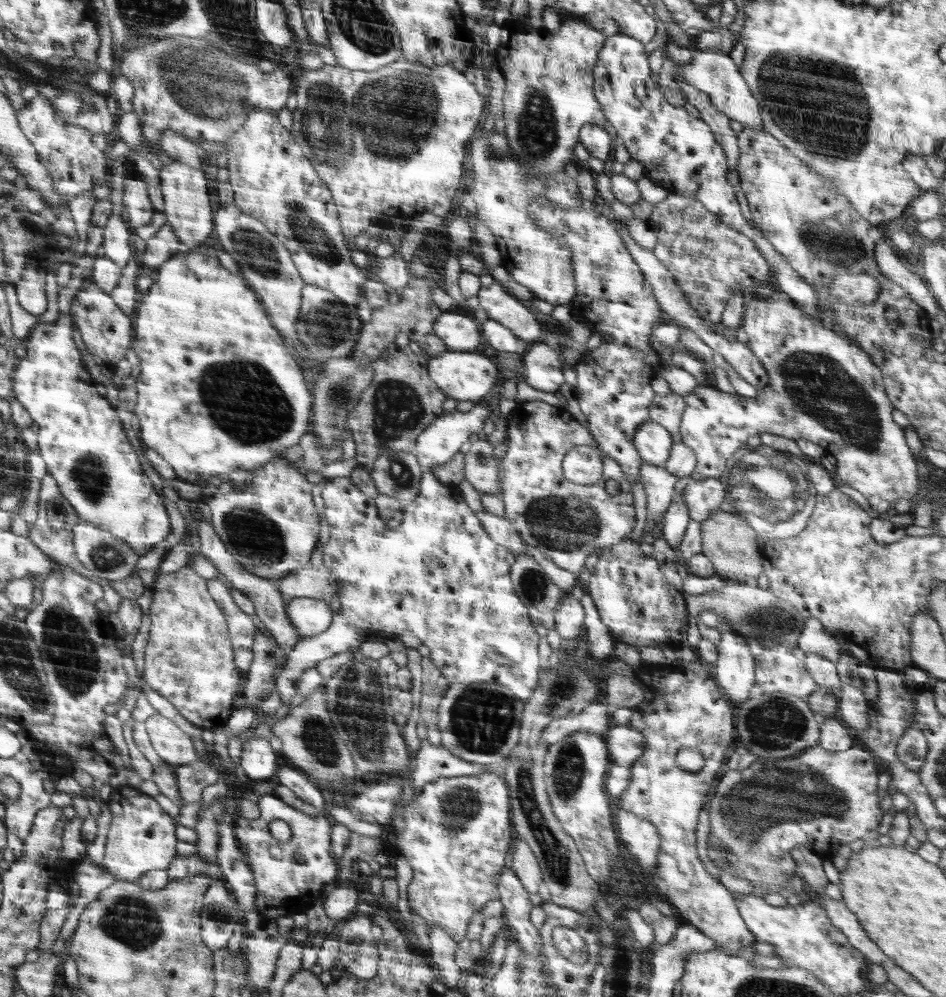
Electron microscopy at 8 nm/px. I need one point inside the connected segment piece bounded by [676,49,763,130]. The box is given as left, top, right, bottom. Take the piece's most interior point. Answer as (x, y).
(711, 71)

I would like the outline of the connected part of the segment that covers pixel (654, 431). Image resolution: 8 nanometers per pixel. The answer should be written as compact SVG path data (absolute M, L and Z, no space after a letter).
M648 421L638 425L633 439L635 448L643 462L664 467L673 446L670 433L656 422Z

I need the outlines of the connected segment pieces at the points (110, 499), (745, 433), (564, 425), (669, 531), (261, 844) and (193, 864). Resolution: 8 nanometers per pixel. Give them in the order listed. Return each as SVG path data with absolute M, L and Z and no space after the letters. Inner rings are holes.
M92 225L86 229L87 239L84 242L84 257L80 256L73 264L69 284L60 290L59 319L54 323L38 323L30 333L27 343L27 355L20 359L12 372L13 387L11 397L20 402L34 422L38 435L38 451L44 459L47 473L56 480L62 496L74 507L80 519L90 522L120 540L124 540L138 556L164 542L170 532L170 518L164 508L164 500L154 492L152 482L146 478L138 456L134 454L122 424L118 422L116 410L110 406L106 396L100 396L94 380L80 362L80 354L72 340L72 319L69 308L83 280L91 280L96 250L103 243L103 228Z
M780 291L768 297L751 297L746 303L741 327L748 336L752 354L766 371L767 385L763 389L757 388L754 398L728 394L711 385L698 386L685 396L686 408L680 424L681 442L689 446L697 459L690 479L696 482L708 478L722 479L727 483L727 460L735 454L738 457L734 460L741 458L750 436L770 432L794 441L808 440L822 447L826 454L834 456L837 471L833 476L860 492L875 512L893 512L898 500L909 502L912 497L914 501L910 504L913 506L918 501L915 494L920 490L918 462L906 443L904 429L894 423L893 407L883 385L883 376L872 357L843 334L827 329L820 320L804 312L787 294ZM783 411L792 417L790 421L786 420Z
M530 400L530 402L517 402L515 407L513 408L513 412L509 416L507 420L507 440L508 440L508 448L506 448L506 454L504 454L504 458L502 458L502 472L501 474L504 475L504 480L501 482L501 490L502 496L505 506L505 518L512 523L518 531L518 534L521 536L521 540L524 543L527 543L532 548L536 548L539 550L540 553L544 554L546 558L550 558L550 560L554 561L556 566L560 566L560 568L564 568L564 570L569 570L574 575L580 575L582 569L585 566L585 562L588 557L592 553L600 554L606 548L610 546L614 546L622 540L626 539L626 536L630 538L632 534L632 529L635 525L635 512L634 512L634 499L632 497L631 492L631 484L628 483L626 480L626 476L622 474L622 468L618 465L618 462L608 458L605 461L605 474L603 478L601 478L597 483L594 485L576 485L575 483L569 482L565 479L564 476L564 460L568 453L572 451L576 446L594 446L594 439L592 439L592 435L590 435L589 430L587 429L584 424L580 424L577 422L567 411L567 408L562 408L558 406L550 406L546 402L542 402L542 400ZM608 480L615 480L620 484L619 486L619 494L618 495L609 495L606 492L605 484Z
M674 492L670 506L663 518L664 526L662 526L664 540L673 550L677 551L679 549L690 521L688 507L683 496Z
M265 794L254 798L260 808L260 817L258 819L246 819L245 817L236 816L235 835L240 846L247 850L248 858L252 866L253 877L256 882L256 910L264 922L276 921L277 923L288 922L295 915L304 914L312 906L318 904L326 897L322 892L324 884L332 884L336 880L336 862L328 852L328 836L330 836L330 824L326 822L326 814L318 817L308 817L301 811L284 803L276 794ZM275 820L283 820L288 823L291 830L291 837L288 842L280 842L269 833L269 824ZM296 856L302 856L304 861L295 861Z
M194 853L188 857L177 855L167 868L167 875L170 877L171 882L187 880L201 874L209 874L214 883L223 880L218 863L203 861Z

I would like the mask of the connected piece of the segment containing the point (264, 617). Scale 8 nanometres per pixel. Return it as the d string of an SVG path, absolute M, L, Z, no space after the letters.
M206 519L197 522L197 536L200 539L200 546L198 548L200 555L212 562L214 568L218 570L219 578L222 578L231 587L240 590L242 594L245 594L252 601L256 616L264 623L265 628L275 638L275 641L281 646L281 649L287 656L296 644L298 644L298 641L301 640L301 636L297 628L290 622L287 615L288 601L277 589L275 581L248 572L228 553L226 546L221 542L217 532Z

